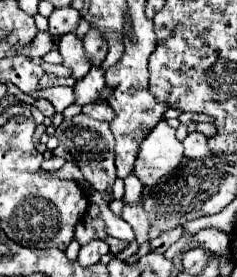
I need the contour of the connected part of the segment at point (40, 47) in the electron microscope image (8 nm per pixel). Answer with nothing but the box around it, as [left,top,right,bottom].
[16,31,52,58]

